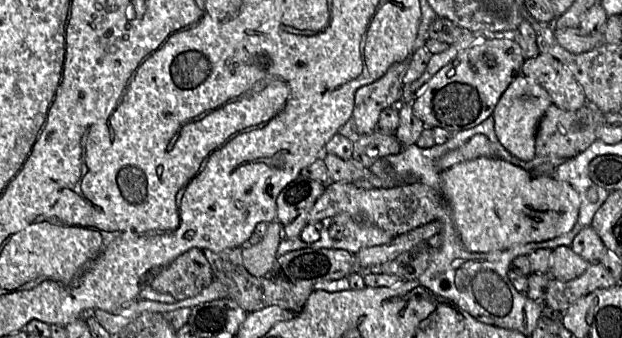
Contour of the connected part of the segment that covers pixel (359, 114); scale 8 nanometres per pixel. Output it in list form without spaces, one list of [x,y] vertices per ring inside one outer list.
[[[409,59],[395,63],[380,79],[356,91],[352,120],[355,123],[357,136],[377,130],[377,122],[382,110],[401,103],[403,77],[408,66]]]

